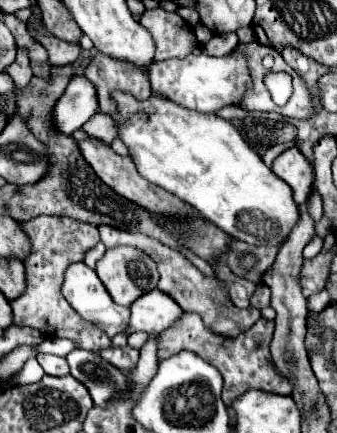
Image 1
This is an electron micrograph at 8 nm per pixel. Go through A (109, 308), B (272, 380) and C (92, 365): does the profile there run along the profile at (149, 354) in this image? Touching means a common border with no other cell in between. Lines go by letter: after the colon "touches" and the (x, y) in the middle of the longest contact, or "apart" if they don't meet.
A: apart
B: touches (156, 348)
C: touches (130, 382)

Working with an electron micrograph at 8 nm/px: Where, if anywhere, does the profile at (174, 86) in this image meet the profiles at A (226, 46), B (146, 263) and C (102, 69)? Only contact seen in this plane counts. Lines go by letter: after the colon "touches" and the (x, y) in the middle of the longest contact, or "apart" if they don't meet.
A: touches (218, 56)
B: apart
C: touches (149, 81)

